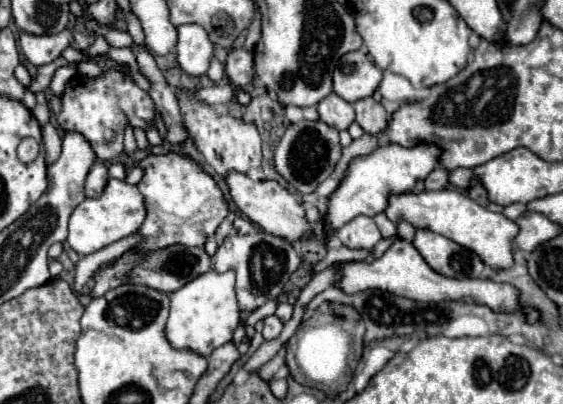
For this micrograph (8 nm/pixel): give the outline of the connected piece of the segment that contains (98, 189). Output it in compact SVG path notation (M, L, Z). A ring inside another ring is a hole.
M104 163L92 165L92 169L88 171L88 177L84 181L86 197L98 197L102 193L102 189L106 187L106 181L108 181L108 167Z

